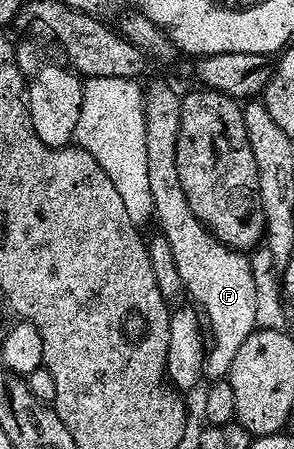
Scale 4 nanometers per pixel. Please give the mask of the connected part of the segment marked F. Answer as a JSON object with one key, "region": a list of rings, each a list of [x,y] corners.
{"region":[[[156,80],[147,85],[144,94],[144,117],[146,118],[146,174],[150,174],[150,194],[155,223],[160,223],[159,235],[170,242],[170,254],[174,254],[174,266],[178,266],[178,278],[185,293],[192,295],[191,303],[198,309],[206,329],[206,351],[204,353],[204,376],[209,381],[225,379],[234,362],[234,354],[242,347],[242,342],[256,331],[256,287],[252,273],[251,259],[243,251],[226,246],[190,210],[182,182],[178,182],[178,130],[180,129],[181,97],[168,84]]]}

